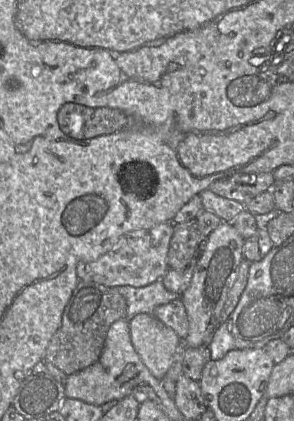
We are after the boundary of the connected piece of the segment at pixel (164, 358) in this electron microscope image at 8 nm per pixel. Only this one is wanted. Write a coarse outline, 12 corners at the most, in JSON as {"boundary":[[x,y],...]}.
{"boundary":[[153,314],[129,323],[136,352],[162,380],[183,341]]}

